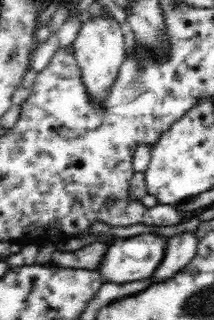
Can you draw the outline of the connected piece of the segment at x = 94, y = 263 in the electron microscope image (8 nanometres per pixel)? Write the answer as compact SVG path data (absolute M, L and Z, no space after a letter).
M94 242L75 251L52 252L51 262L62 268L84 269L96 271L100 262L104 260L109 244Z

